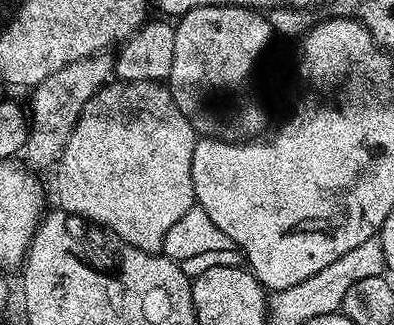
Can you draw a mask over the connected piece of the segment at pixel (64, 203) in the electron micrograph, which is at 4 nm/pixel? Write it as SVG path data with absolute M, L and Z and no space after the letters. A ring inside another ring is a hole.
M114 81L112 84L103 87L92 100L83 108L71 136L61 153L61 160L55 167L57 173L57 202L56 205L70 216L78 214L81 218L90 218L98 222L98 227L104 228L110 234L117 234L127 244L131 244L140 250L157 252L162 249L164 237L167 232L183 216L187 215L189 209L196 203L195 184L191 180L191 156L195 156L195 144L199 137L198 131L193 131L194 123L182 112L179 104L175 104L172 92L168 85L159 82L122 82Z

